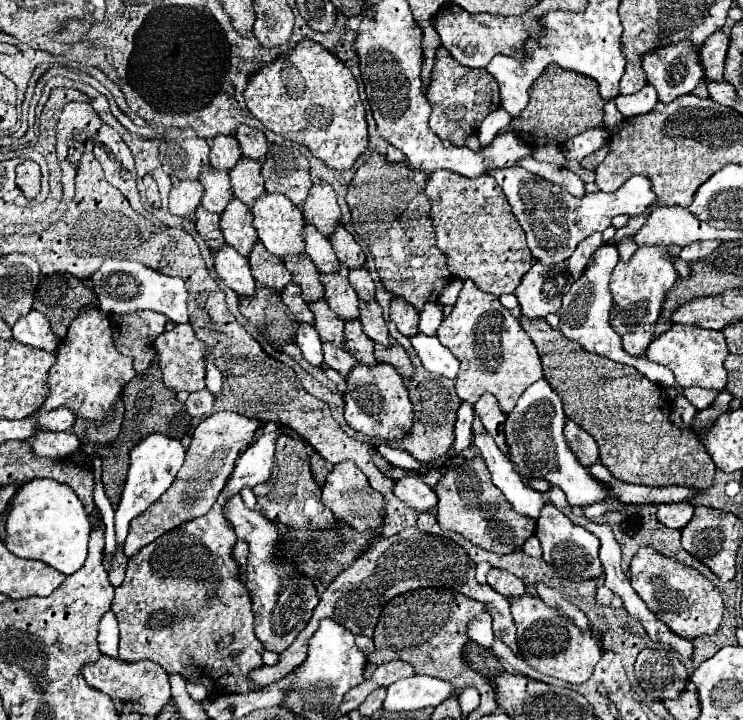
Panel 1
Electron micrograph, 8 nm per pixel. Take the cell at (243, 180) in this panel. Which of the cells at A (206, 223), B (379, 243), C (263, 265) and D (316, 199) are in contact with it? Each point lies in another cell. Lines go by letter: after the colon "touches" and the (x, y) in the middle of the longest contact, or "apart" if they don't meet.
A: apart
B: apart
C: apart
D: apart

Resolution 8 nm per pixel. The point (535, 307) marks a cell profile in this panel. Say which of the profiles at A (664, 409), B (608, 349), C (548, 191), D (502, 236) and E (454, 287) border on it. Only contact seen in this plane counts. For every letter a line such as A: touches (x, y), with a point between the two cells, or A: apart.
A: touches (531, 319)
B: touches (563, 296)
C: touches (549, 265)
D: touches (522, 276)
E: apart

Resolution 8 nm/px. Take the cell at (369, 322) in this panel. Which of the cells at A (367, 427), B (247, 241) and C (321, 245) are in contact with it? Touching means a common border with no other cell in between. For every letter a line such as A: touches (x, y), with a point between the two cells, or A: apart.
A: apart
B: apart
C: apart

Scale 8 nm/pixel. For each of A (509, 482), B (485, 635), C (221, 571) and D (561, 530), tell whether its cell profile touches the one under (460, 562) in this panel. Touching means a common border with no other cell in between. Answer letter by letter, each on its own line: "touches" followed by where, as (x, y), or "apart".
A: apart
B: touches (492, 622)
C: touches (249, 677)
D: apart

